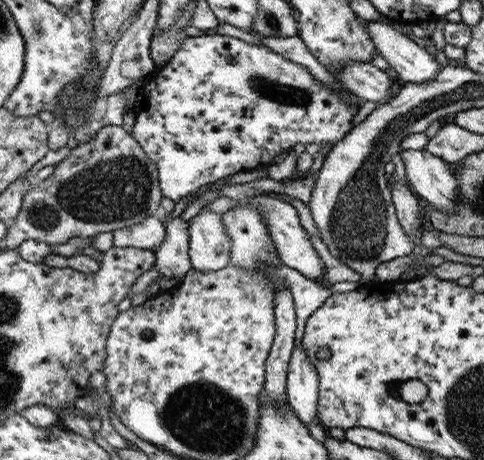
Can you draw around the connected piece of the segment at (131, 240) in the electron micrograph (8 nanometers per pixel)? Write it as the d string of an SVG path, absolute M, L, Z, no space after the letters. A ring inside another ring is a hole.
M152 215L110 233L115 247L136 247L152 251L164 240L165 227L155 215Z

